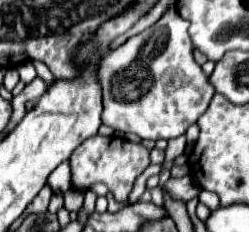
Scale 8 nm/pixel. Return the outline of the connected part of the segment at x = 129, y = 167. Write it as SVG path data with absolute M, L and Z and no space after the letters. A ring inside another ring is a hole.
M100 134L90 136L70 156L72 158L72 186L90 188L90 184L94 182L104 182L116 202L126 202L136 176L142 174L150 164L148 156L150 156L148 148L140 144L132 144L126 138L118 138L118 136L106 138Z

